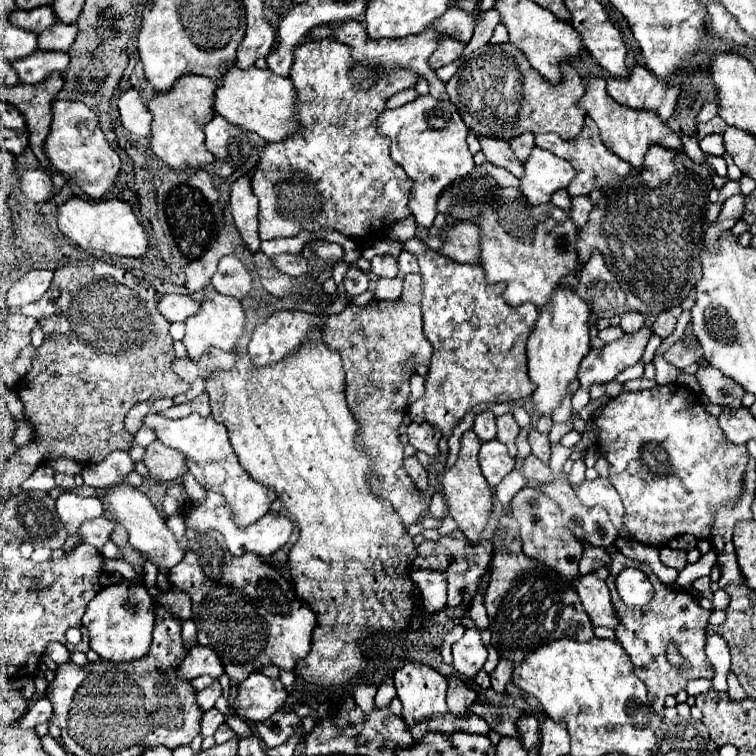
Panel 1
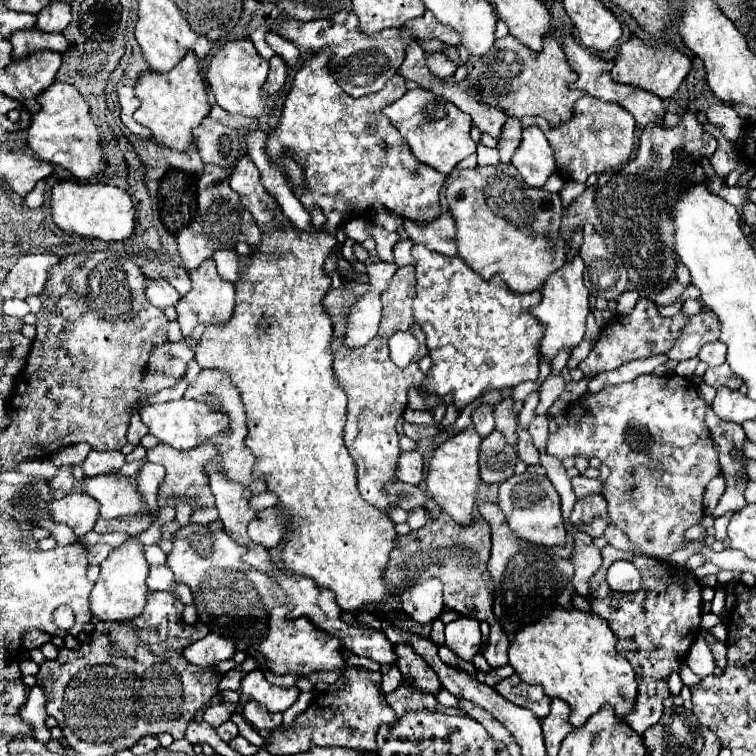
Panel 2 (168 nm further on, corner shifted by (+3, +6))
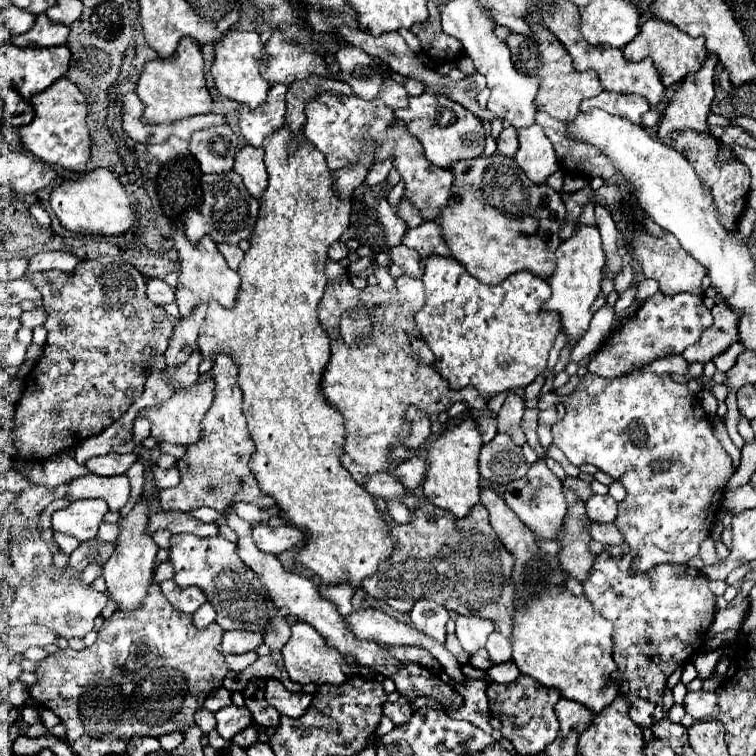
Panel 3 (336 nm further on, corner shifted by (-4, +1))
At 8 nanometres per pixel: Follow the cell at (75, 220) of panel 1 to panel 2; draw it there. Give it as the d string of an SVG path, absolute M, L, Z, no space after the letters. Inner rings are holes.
M59 182L51 196L53 222L67 234L97 238L105 242L123 242L135 234L135 208L127 192L109 184Z

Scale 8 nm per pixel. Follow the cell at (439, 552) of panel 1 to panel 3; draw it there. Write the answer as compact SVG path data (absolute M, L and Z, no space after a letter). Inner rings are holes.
M418 501L408 523L388 523L396 537L394 553L380 563L378 571L364 579L368 595L386 601L392 609L408 613L412 603L432 599L460 615L490 619L498 633L512 631L514 583L512 553L500 543L488 523L488 511L482 503L472 507L470 515L456 519L452 513L438 509L430 501Z

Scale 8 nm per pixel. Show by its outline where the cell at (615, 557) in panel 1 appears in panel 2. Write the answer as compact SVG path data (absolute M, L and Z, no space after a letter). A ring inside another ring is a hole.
M605 546L601 554L603 564L589 582L593 596L591 608L597 616L609 622L613 634L617 636L617 652L625 656L635 670L635 678L639 682L637 704L625 720L637 734L643 734L649 726L659 722L665 708L663 700L669 696L667 676L681 670L681 658L685 658L689 646L701 632L701 586L687 568L665 560L633 556L613 546ZM615 560L629 560L639 568L643 576L639 592L623 594L609 588L605 574Z

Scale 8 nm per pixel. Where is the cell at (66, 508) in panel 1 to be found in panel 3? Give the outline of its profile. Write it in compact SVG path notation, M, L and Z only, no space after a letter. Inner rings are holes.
M82 499L70 503L52 515L54 531L76 537L80 543L90 541L98 533L98 525L106 515L108 505L104 499Z

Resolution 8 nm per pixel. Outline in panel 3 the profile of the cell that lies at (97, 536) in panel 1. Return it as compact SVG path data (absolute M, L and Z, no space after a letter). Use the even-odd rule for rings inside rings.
M160 511L150 517L148 533L152 535L158 529L168 529L172 533L192 533L196 537L214 537L218 535L218 523L202 523L190 513L182 511Z

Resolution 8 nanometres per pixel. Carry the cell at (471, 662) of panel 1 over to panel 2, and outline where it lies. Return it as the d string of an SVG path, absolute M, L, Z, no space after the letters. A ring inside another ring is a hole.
M459 618L445 626L445 644L461 658L471 662L479 652L481 630L475 618Z

